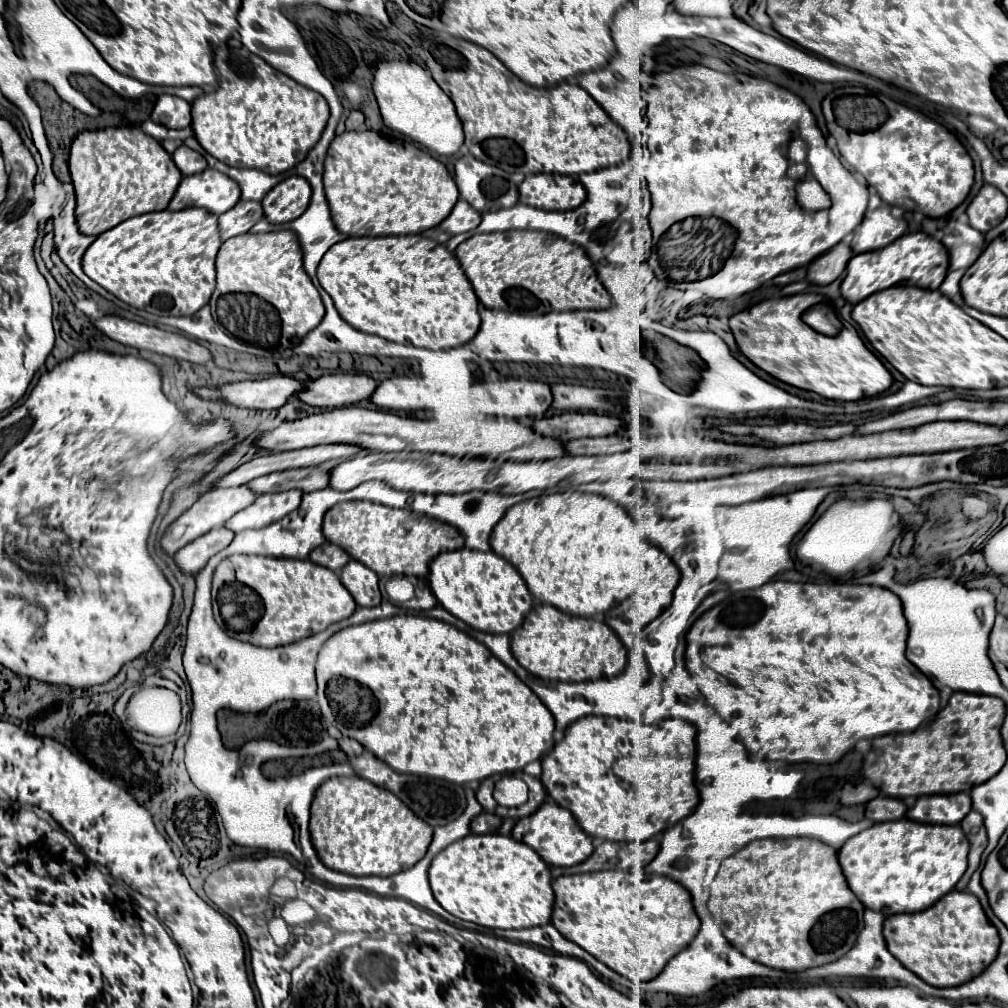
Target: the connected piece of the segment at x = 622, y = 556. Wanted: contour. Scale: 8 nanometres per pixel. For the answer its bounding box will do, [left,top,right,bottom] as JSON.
[491,491,665,617]

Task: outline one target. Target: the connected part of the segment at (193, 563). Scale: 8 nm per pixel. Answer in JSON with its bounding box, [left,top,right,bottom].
[173,527,235,575]

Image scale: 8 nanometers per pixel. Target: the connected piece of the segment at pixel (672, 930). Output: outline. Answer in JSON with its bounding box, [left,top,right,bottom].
[551,871,699,983]

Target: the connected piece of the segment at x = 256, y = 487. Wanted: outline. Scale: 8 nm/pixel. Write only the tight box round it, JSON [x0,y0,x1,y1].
[247,467,327,495]

